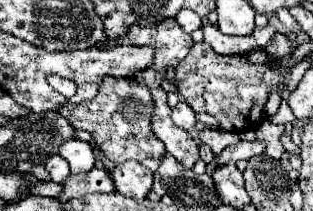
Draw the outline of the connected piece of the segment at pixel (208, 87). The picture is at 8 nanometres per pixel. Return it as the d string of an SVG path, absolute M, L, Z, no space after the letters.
M194 43L188 57L182 59L182 63L178 63L178 67L176 67L176 89L196 113L212 115L218 121L218 127L222 131L232 131L232 133L238 131L240 133L248 127L256 129L262 123L268 95L274 93L280 83L280 65L282 63L276 59L272 59L270 65L254 65L246 57L240 57L240 55L222 57L222 55L216 55L208 43Z

